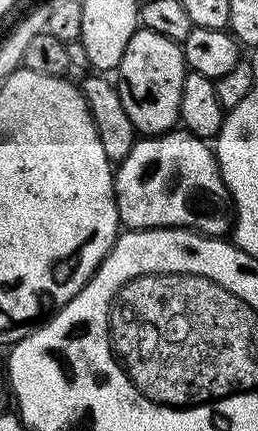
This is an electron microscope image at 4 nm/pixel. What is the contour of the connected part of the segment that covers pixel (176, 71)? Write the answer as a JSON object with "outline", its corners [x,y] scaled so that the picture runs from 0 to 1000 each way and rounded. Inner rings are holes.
{"outline":[[[554,60],[531,63],[488,107],[488,125],[473,125],[457,160],[473,246],[488,246],[488,265],[504,283],[519,283],[531,309],[616,316],[686,295],[717,165],[713,114],[686,95]]]}

